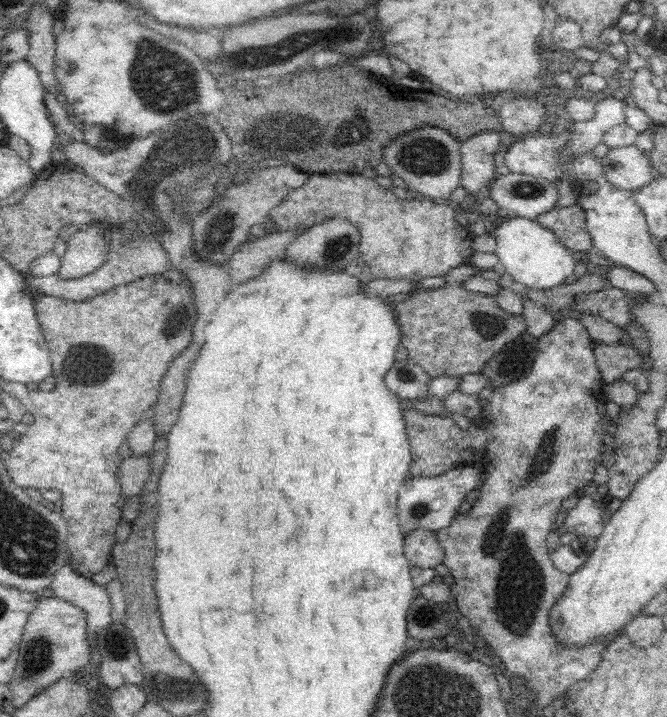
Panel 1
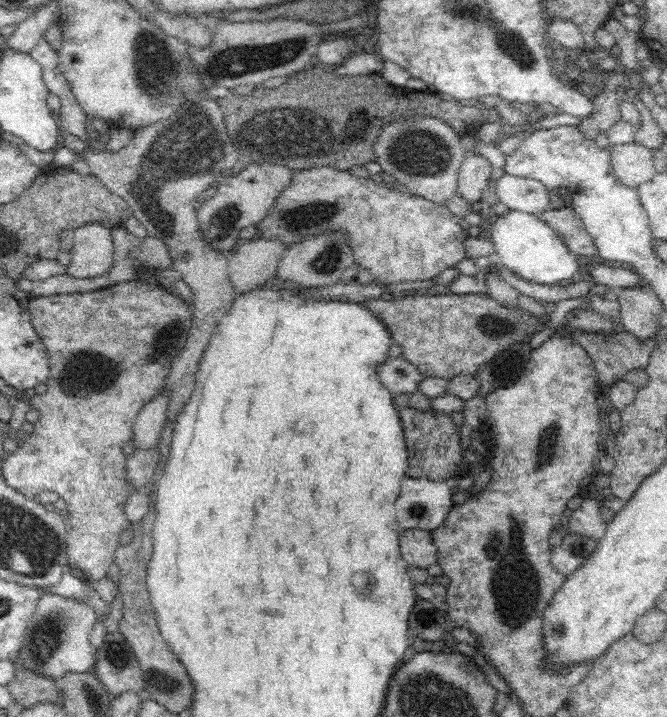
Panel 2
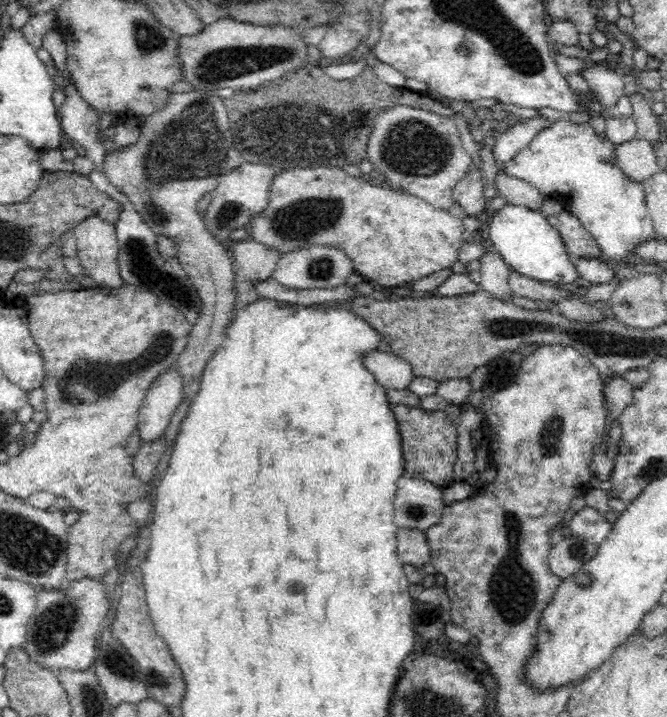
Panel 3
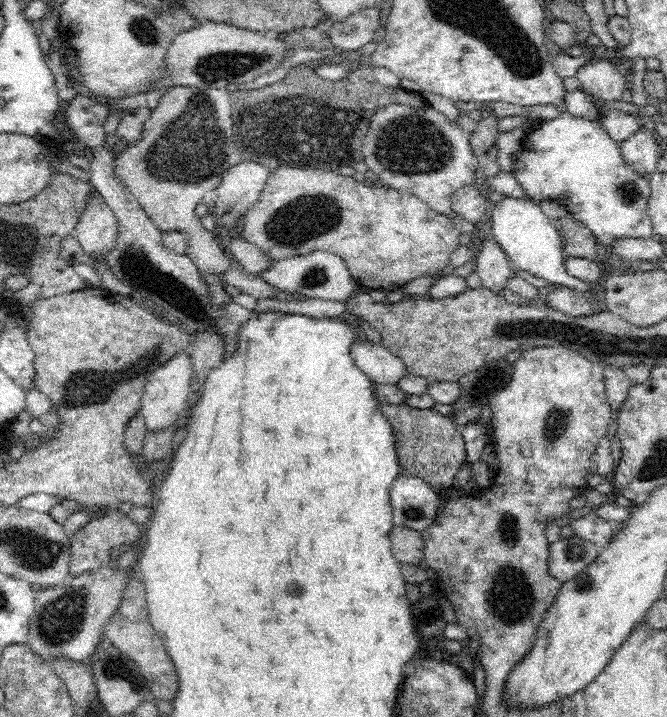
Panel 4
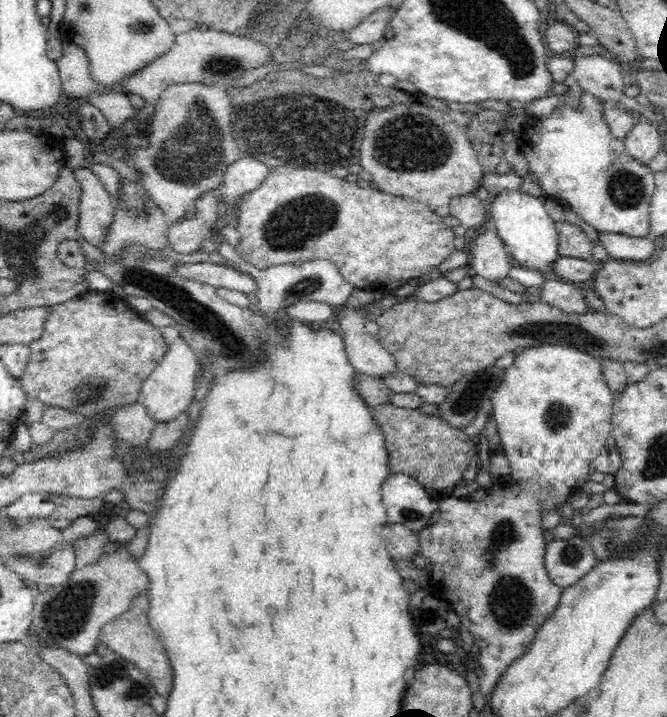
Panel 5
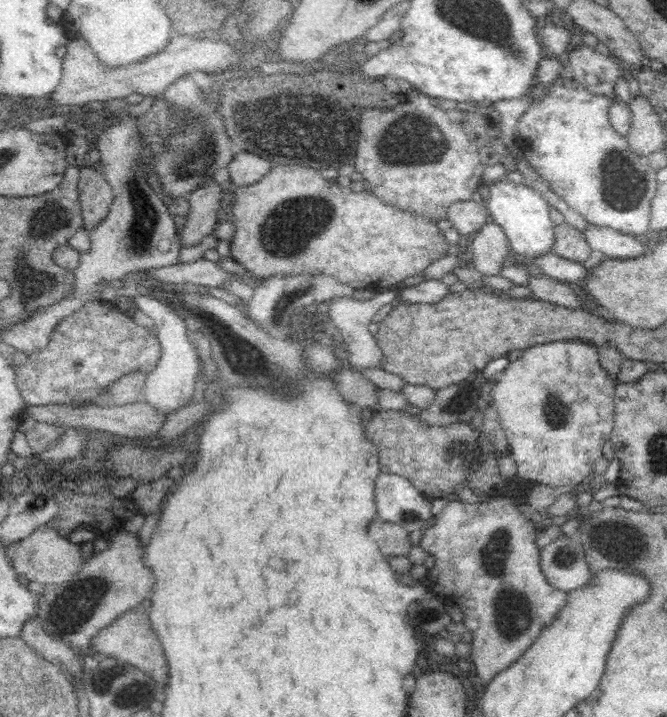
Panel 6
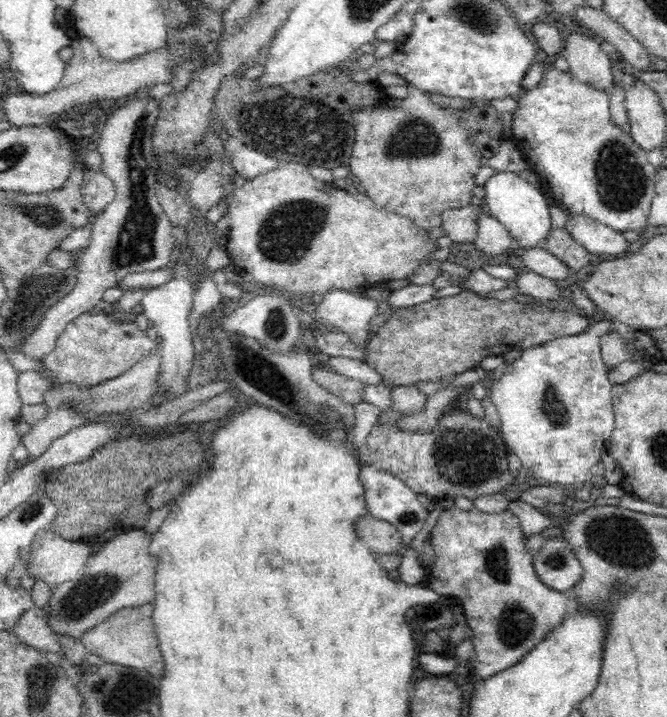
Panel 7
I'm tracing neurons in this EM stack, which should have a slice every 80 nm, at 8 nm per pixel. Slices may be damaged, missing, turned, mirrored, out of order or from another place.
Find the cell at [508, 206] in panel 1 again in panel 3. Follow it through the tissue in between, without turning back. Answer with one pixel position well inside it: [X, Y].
[517, 192]

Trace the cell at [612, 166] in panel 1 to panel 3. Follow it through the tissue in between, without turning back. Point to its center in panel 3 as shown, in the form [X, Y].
[637, 158]

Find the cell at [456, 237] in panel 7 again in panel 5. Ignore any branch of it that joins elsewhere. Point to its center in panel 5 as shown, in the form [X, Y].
[472, 211]

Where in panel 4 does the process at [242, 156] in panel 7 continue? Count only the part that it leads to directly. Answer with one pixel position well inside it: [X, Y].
[238, 192]

